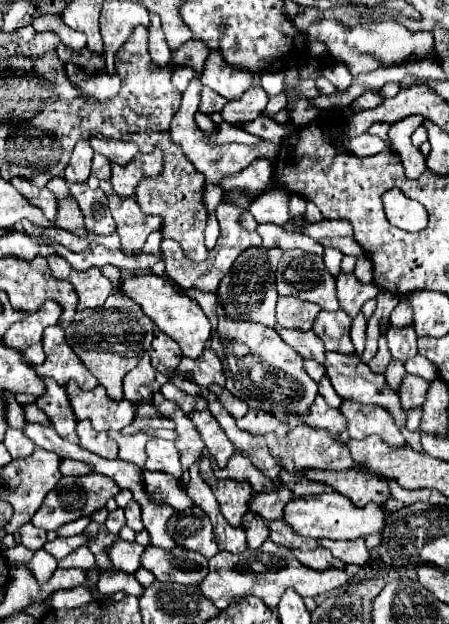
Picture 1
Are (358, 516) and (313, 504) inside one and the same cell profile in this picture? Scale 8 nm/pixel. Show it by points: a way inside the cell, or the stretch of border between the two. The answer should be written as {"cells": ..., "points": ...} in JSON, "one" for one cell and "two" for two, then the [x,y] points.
{"cells":"one","points":[[347,516]]}

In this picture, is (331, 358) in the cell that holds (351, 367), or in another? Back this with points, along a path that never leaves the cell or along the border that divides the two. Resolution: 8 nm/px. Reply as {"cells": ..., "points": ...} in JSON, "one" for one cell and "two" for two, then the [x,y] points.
{"cells":"one","points":[[341,369]]}

